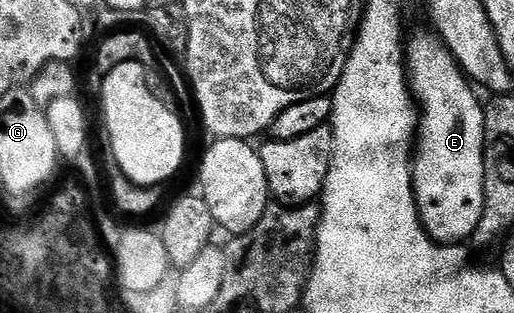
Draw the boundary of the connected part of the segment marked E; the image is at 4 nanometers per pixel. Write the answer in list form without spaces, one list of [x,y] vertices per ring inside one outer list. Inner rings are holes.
[[[434,32],[419,33],[405,45],[405,64],[411,95],[418,113],[417,144],[413,149],[411,181],[415,184],[415,202],[427,234],[444,245],[463,243],[474,234],[485,203],[485,119],[484,106],[475,98],[476,90],[466,73],[455,62]]]

